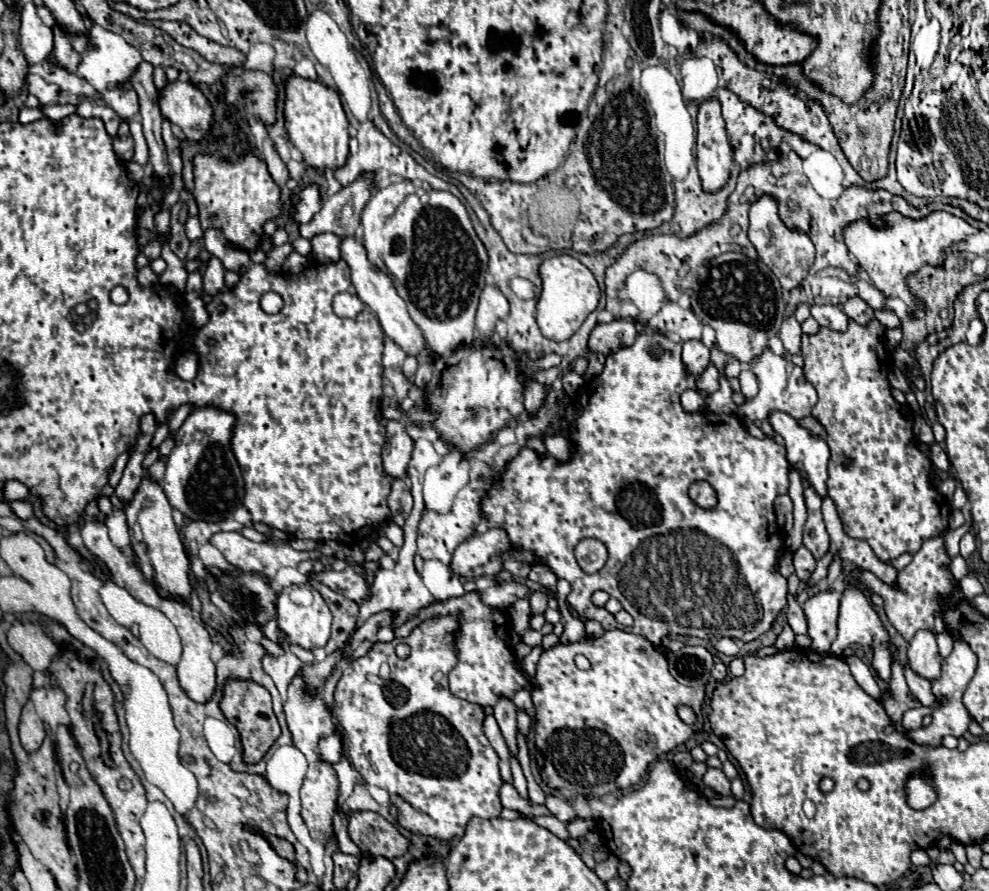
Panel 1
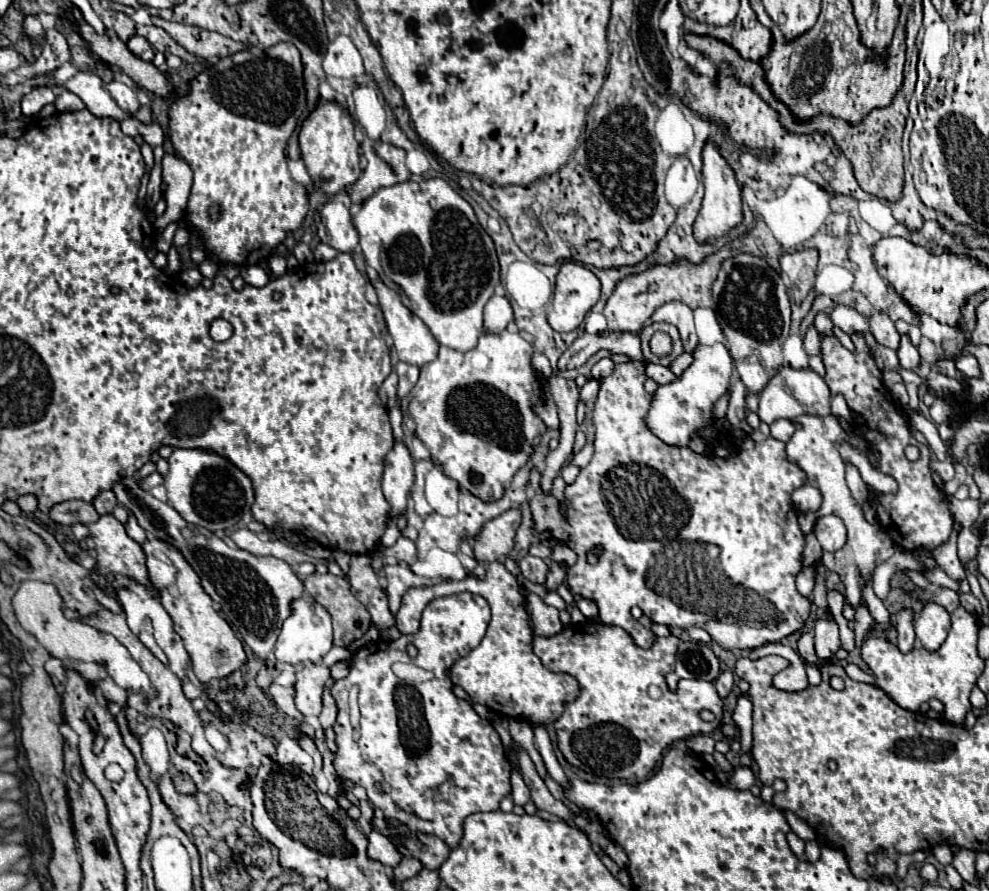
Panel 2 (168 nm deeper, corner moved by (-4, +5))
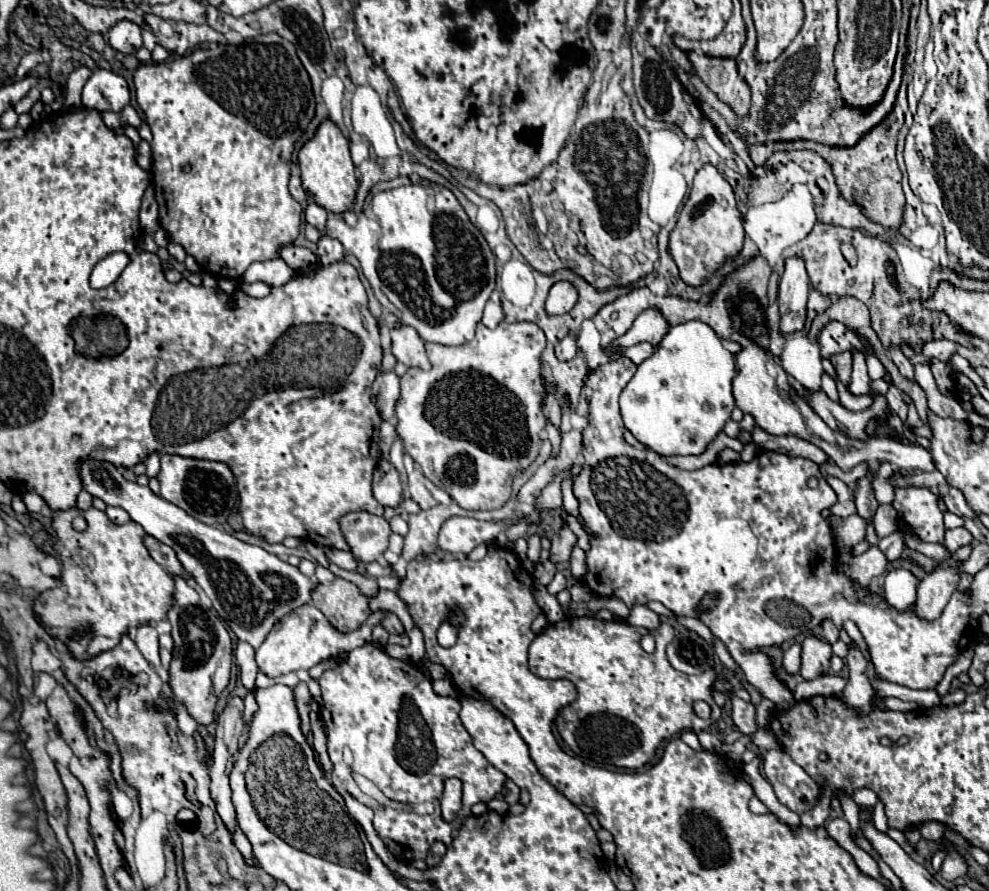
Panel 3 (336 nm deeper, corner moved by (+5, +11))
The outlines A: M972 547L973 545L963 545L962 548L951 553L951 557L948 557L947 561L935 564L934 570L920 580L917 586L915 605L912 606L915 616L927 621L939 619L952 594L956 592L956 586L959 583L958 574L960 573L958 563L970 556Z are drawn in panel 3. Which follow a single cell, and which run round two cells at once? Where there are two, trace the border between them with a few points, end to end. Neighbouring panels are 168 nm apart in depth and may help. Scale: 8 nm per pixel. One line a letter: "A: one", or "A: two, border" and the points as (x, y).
A: one

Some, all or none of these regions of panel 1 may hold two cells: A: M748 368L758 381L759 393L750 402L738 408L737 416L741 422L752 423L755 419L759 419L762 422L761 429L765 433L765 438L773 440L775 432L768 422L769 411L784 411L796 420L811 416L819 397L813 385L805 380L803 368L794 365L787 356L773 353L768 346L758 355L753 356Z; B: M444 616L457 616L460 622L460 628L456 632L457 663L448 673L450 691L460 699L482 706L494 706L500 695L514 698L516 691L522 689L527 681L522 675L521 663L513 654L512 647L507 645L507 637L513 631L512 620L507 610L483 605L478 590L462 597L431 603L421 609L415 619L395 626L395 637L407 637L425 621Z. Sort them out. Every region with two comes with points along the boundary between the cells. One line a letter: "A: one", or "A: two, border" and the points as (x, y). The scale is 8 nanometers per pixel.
A: one
B: one

